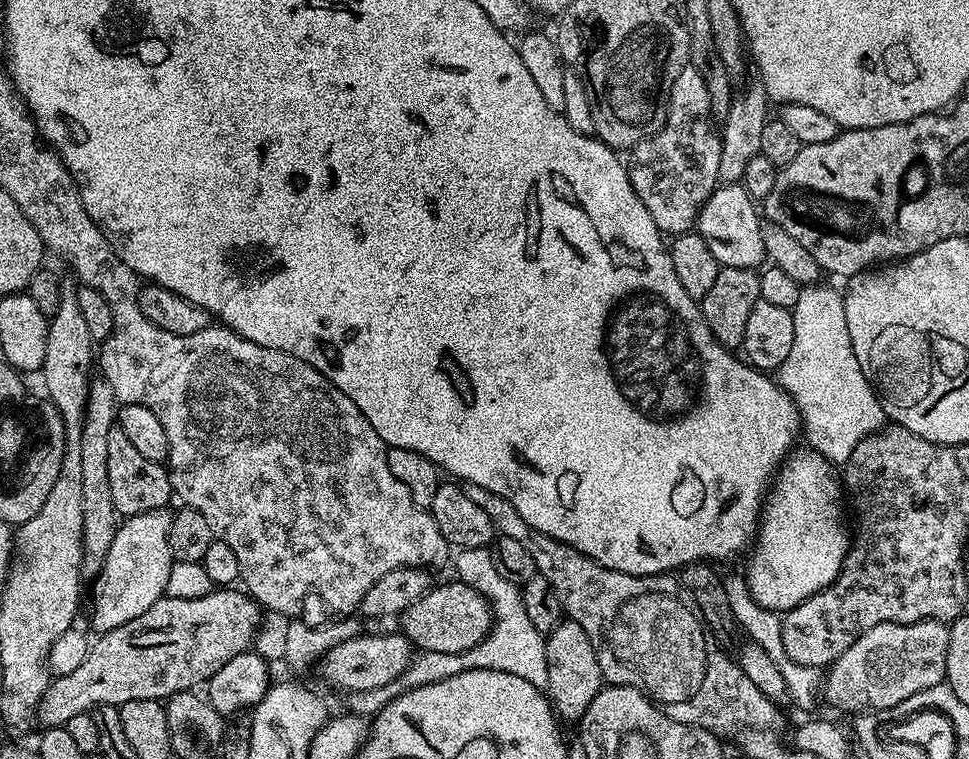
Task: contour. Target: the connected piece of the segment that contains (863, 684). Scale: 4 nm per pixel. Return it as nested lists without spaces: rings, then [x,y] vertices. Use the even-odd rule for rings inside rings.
[[[919,620],[916,624],[879,624],[870,630],[866,630],[866,634],[859,636],[854,643],[852,643],[846,651],[844,651],[839,658],[832,661],[830,667],[827,669],[828,681],[826,679],[822,684],[822,695],[829,700],[836,708],[849,708],[852,714],[859,714],[865,710],[874,708],[893,708],[898,706],[898,702],[906,702],[906,698],[910,698],[910,694],[918,694],[922,690],[930,690],[934,686],[945,683],[946,677],[944,671],[946,670],[946,650],[948,649],[948,630],[949,625],[939,620]]]

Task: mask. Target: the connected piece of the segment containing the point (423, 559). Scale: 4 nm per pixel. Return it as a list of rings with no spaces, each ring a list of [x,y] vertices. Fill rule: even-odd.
[[[148,319],[143,320],[120,320],[120,324],[114,324],[114,330],[110,334],[112,340],[120,340],[120,344],[116,344],[116,348],[112,348],[112,344],[108,345],[108,352],[98,352],[98,368],[101,368],[102,378],[107,381],[112,388],[112,392],[121,405],[133,404],[136,400],[152,400],[152,408],[156,408],[154,414],[160,412],[158,422],[164,420],[162,430],[166,430],[166,438],[168,439],[168,459],[167,467],[171,469],[172,490],[177,497],[181,496],[183,503],[187,507],[198,510],[202,514],[206,514],[206,522],[210,522],[210,526],[215,530],[217,537],[226,542],[226,546],[230,546],[230,550],[234,550],[234,558],[238,558],[238,566],[240,567],[240,580],[249,596],[256,601],[257,604],[263,606],[269,613],[295,617],[296,612],[300,608],[300,603],[313,592],[316,596],[321,596],[334,611],[340,612],[336,614],[348,614],[353,610],[359,609],[360,603],[364,600],[366,590],[370,590],[370,586],[374,586],[374,582],[378,582],[378,578],[382,578],[382,574],[390,574],[390,570],[395,568],[422,568],[431,569],[431,564],[440,564],[448,556],[450,545],[445,540],[442,530],[438,530],[438,526],[434,522],[431,511],[427,508],[419,508],[414,502],[414,498],[410,498],[410,490],[406,490],[406,486],[402,486],[402,482],[398,482],[398,478],[394,478],[394,474],[390,474],[390,466],[388,465],[388,453],[386,445],[381,440],[380,435],[374,430],[374,426],[370,426],[370,422],[366,422],[366,418],[358,410],[358,406],[354,406],[354,402],[350,402],[350,398],[346,398],[346,394],[342,394],[342,390],[338,390],[327,378],[316,368],[311,368],[306,362],[302,362],[298,358],[294,358],[288,352],[279,352],[273,348],[266,346],[258,346],[254,342],[250,342],[246,338],[242,338],[238,333],[230,328],[223,326],[209,326],[198,330],[198,334],[190,334],[189,336],[164,336],[166,330],[156,330],[158,326],[154,326]]]

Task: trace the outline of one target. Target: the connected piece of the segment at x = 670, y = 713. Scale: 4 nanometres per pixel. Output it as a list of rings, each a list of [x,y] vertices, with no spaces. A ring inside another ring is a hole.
[[[705,633],[706,672],[702,685],[686,702],[670,703],[663,707],[667,717],[683,724],[693,724],[704,728],[718,738],[731,737],[740,729],[741,722],[748,720],[756,708],[760,708],[760,700],[767,700],[758,686],[743,674],[737,661],[720,648],[721,643],[714,634]],[[720,645],[720,646],[719,646]]]

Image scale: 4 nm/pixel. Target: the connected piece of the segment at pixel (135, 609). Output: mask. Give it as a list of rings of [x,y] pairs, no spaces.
[[[159,508],[143,512],[137,516],[129,516],[116,529],[116,537],[110,546],[110,554],[106,554],[104,569],[99,576],[95,577],[92,588],[92,624],[97,629],[97,633],[109,632],[111,628],[122,626],[150,610],[161,596],[168,590],[168,579],[170,570],[174,567],[174,561],[170,554],[170,522],[172,512],[168,508]]]

